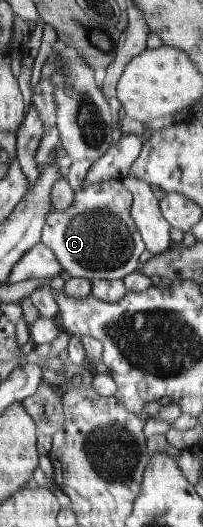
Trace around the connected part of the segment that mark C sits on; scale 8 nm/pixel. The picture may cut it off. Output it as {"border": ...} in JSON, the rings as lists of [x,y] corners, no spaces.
{"border":[[[121,179],[83,185],[79,191],[74,192],[73,203],[67,210],[53,211],[47,215],[40,242],[53,251],[63,271],[67,271],[72,278],[121,280],[141,267],[139,259],[146,249],[139,228],[131,216],[131,203],[131,191],[127,190]]]}

